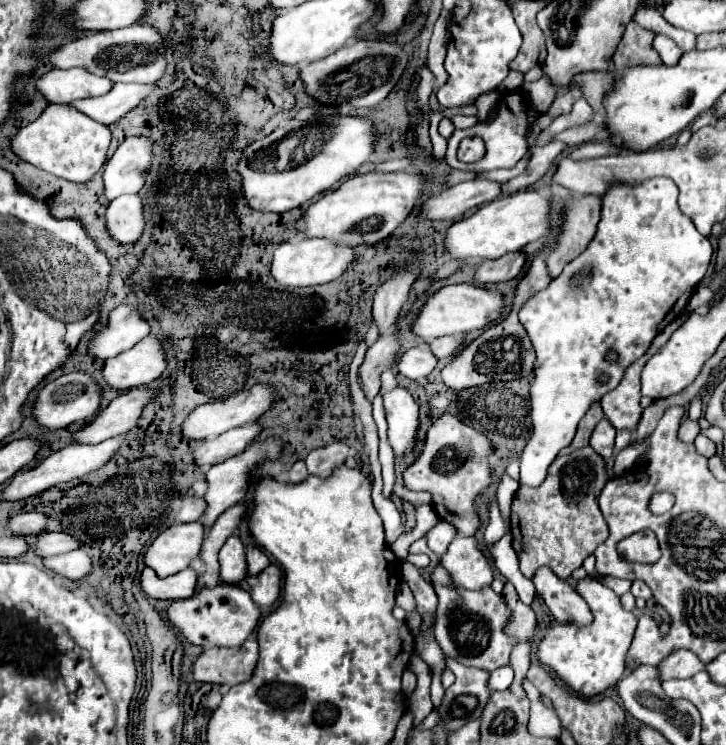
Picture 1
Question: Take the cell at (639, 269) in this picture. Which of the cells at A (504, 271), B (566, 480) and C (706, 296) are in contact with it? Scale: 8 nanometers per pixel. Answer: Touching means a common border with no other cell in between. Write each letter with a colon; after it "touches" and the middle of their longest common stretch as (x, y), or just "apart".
A: apart
B: touches (545, 477)
C: touches (690, 296)

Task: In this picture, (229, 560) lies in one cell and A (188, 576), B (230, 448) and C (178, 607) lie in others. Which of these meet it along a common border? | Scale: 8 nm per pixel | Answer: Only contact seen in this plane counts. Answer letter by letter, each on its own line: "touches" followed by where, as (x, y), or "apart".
A: apart
B: apart
C: touches (230, 584)

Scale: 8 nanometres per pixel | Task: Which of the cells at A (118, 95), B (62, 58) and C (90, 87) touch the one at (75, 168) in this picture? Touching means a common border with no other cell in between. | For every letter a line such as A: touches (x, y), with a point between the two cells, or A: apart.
A: touches (88, 116)
B: apart
C: touches (59, 103)

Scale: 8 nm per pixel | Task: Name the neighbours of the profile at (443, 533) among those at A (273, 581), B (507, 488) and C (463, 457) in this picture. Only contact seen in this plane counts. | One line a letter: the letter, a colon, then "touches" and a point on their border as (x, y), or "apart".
A: apart
B: apart
C: touches (449, 522)

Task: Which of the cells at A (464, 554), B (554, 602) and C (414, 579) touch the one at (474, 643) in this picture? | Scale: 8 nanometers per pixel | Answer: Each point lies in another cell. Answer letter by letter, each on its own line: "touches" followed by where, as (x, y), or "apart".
A: touches (455, 584)
B: apart
C: touches (436, 596)

